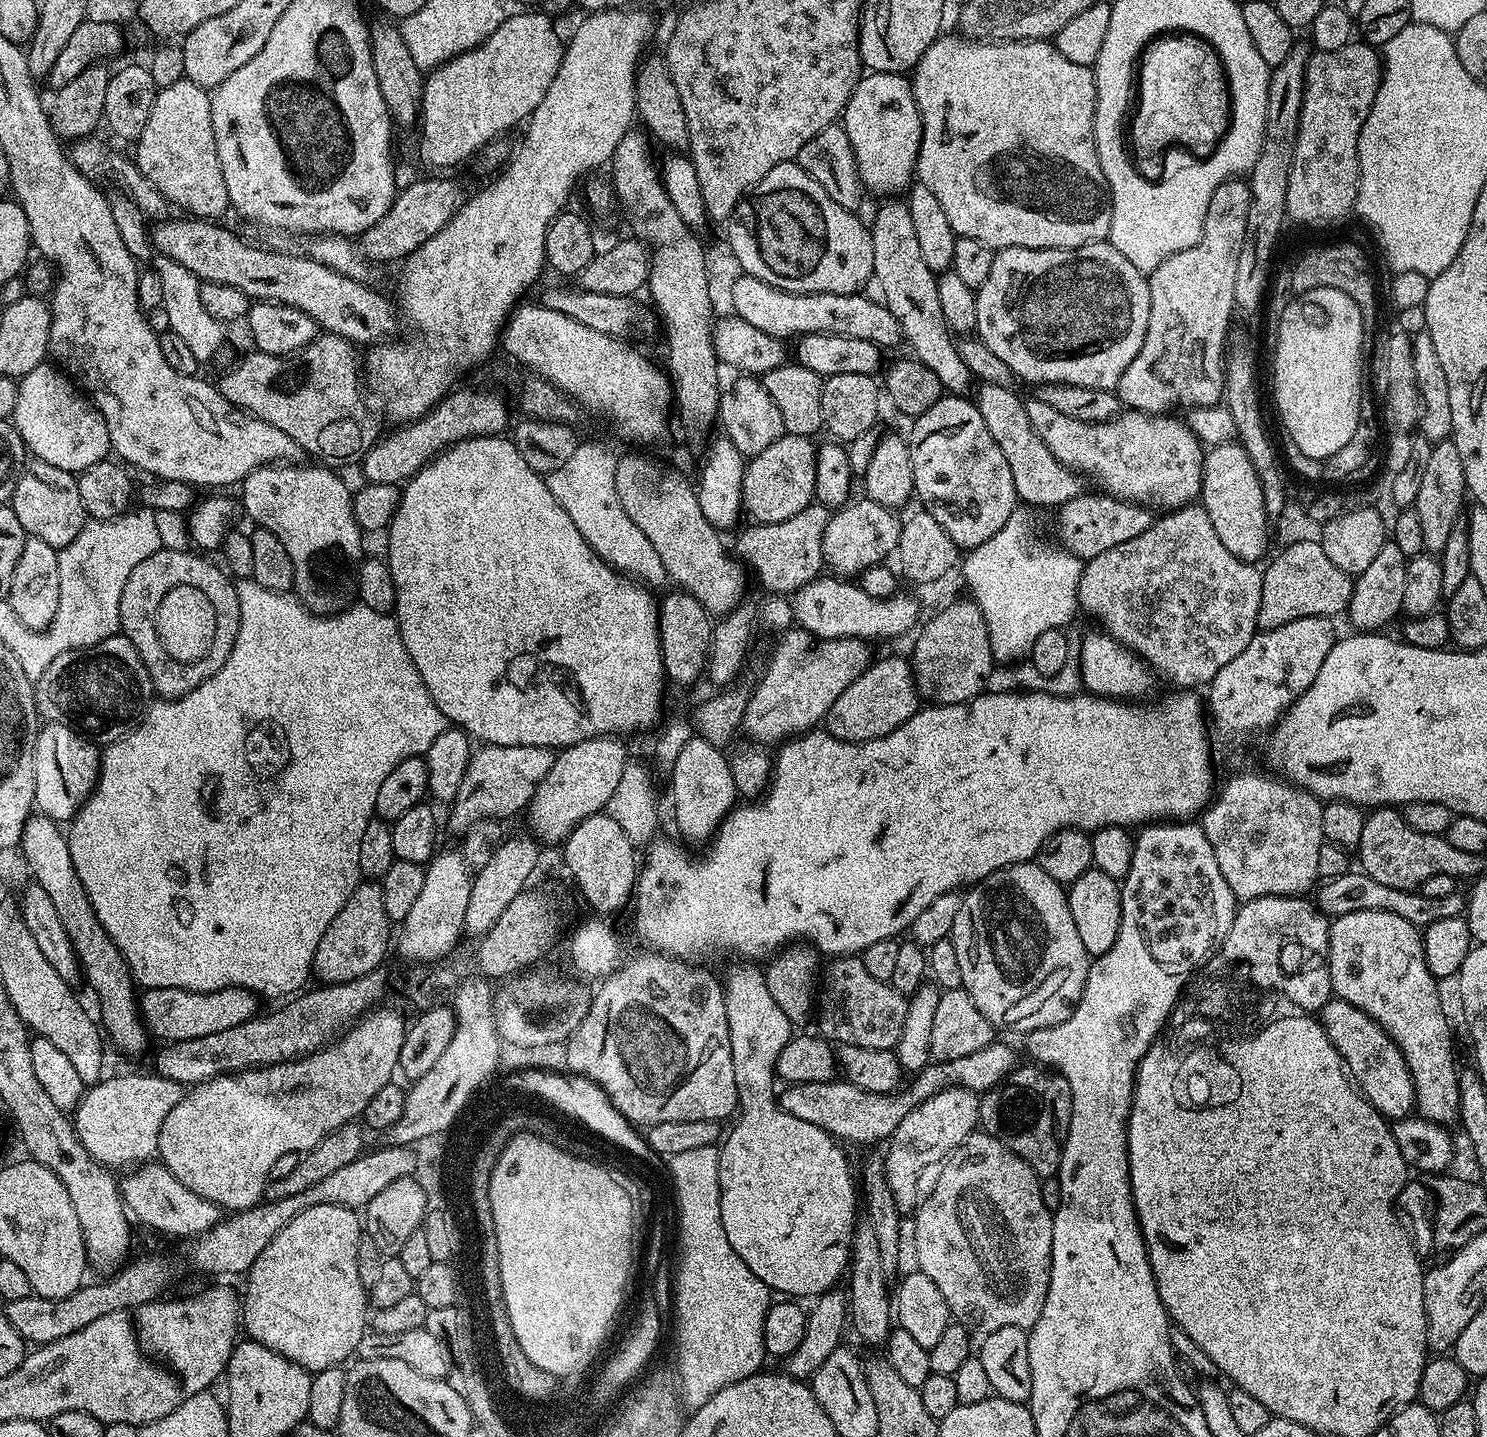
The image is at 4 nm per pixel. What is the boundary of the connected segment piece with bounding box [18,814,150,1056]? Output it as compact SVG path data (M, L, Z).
M33 814L28 817L18 848L19 851L24 851L24 860L32 871L31 879L42 886L46 894L50 894L50 902L54 902L54 910L58 913L58 918L62 918L66 934L70 934L70 942L80 960L83 979L86 984L88 980L89 986L100 999L99 1019L111 1047L113 1044L118 1051L125 1052L128 1056L138 1055L150 1041L150 1033L140 1018L138 985L132 979L132 967L126 962L110 934L106 934L102 922L98 922L98 914L94 914L94 906L86 894L86 886L82 886L78 870L74 870L65 829L46 815Z

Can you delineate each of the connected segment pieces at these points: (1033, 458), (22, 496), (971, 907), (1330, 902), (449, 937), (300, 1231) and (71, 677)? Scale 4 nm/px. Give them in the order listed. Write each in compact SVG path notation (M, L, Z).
M980 384L975 389L974 403L978 414L982 414L982 422L986 422L986 430L990 430L990 438L998 442L998 450L1002 450L1002 458L1006 458L1006 466L1010 466L1010 478L1014 478L1014 490L1017 501L1024 500L1033 509L1059 509L1061 504L1085 495L1085 481L1079 472L1073 472L1062 462L1054 458L1046 442L1038 438L1030 418L1026 414L1026 403L1016 390L1006 386Z
M33 459L18 478L10 507L14 510L18 522L22 522L28 536L42 538L42 542L50 542L50 546L54 546L58 550L70 546L70 542L74 542L74 538L78 538L78 534L84 529L86 523L82 494L78 494L76 476L66 470L59 469L57 466L52 466L50 462L42 462L37 459Z
M1039 863L1011 864L1008 868L998 870L992 876L981 880L980 883L971 885L963 893L958 918L954 918L950 939L954 946L954 954L958 954L958 966L962 970L962 986L968 991L970 998L974 998L974 1006L982 1010L982 1014L991 1022L993 1029L1017 1028L1021 1034L1027 1034L1039 1028L1054 1026L1058 1022L1066 1022L1066 1018L1070 1018L1070 1014L1076 1009L1076 1003L1082 998L1090 957L1086 946L1082 946L1082 938L1078 938L1077 928L1074 927L1074 917L1070 915L1065 885L1054 882L1054 878L1050 878L1050 874L1046 874L1046 870L1042 870Z
M1350 870L1336 879L1325 881L1317 889L1316 895L1314 902L1317 908L1329 918L1354 913L1357 910L1386 910L1387 913L1398 914L1400 918L1421 930L1430 927L1434 922L1461 916L1467 911L1467 895L1463 891L1457 890L1448 897L1427 897L1414 890L1402 891L1375 882L1374 878L1370 878L1362 870Z
M440 850L428 861L424 874L422 894L398 928L401 954L408 960L417 960L420 966L428 966L431 960L440 960L443 956L450 955L460 936L465 935L466 905L470 902L474 872L464 860L463 851Z
M310 1206L310 1210L302 1210L302 1214L298 1214L298 1218L294 1218L294 1222L282 1226L282 1230L278 1230L278 1234L274 1234L270 1246L266 1246L266 1250L262 1250L262 1254L258 1254L258 1258L246 1273L248 1289L245 1290L244 1296L242 1292L242 1328L243 1331L248 1331L245 1332L247 1339L256 1340L262 1346L290 1358L290 1362L308 1369L313 1374L343 1365L345 1363L343 1360L348 1355L351 1357L355 1353L358 1342L363 1338L366 1325L370 1320L370 1296L362 1286L362 1278L358 1278L357 1251L358 1238L361 1235L361 1217L346 1206Z
M117 634L106 638L97 644L95 648L75 648L66 654L58 654L58 658L54 658L54 662L50 662L50 666L46 666L46 670L42 674L42 678L35 681L36 690L36 710L37 713L49 724L64 724L67 728L72 728L79 732L82 736L87 736L89 740L100 746L107 746L116 740L123 740L129 732L133 732L140 725L140 721L144 719L148 709L154 700L154 689L152 687L152 679L146 670L146 666L142 662L142 658L138 654L138 650L134 646L134 642L130 642L130 638L126 638L123 634Z

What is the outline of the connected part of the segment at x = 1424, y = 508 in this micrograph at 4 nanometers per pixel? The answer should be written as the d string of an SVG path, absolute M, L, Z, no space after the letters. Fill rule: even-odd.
M1452 439L1438 440L1431 445L1426 466L1422 468L1422 480L1419 483L1418 498L1414 510L1418 514L1418 523L1422 525L1422 542L1429 553L1438 554L1450 538L1454 522L1461 517L1460 507L1466 501L1462 458L1458 455L1458 446Z

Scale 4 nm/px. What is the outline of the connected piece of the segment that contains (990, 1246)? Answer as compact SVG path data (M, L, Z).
M977 1130L971 1136L967 1136L957 1146L956 1151L944 1161L944 1169L941 1170L939 1176L935 1177L928 1195L924 1197L920 1207L914 1213L916 1225L912 1228L912 1244L916 1247L915 1267L922 1274L926 1274L926 1278L930 1278L930 1282L934 1282L934 1286L938 1286L942 1298L946 1298L946 1306L951 1319L955 1323L961 1324L963 1328L967 1328L969 1333L976 1335L977 1332L977 1337L983 1338L994 1330L1002 1330L1002 1326L1018 1326L1025 1330L1031 1330L1042 1314L1042 1306L1046 1302L1046 1294L1050 1286L1054 1212L1053 1209L1046 1206L1046 1202L1042 1202L1041 1183L1041 1177L1036 1175L1036 1171L1025 1160L1018 1158L1018 1154L1014 1154L1014 1150L1010 1150L1005 1144L998 1142L998 1138L994 1138L988 1132Z

